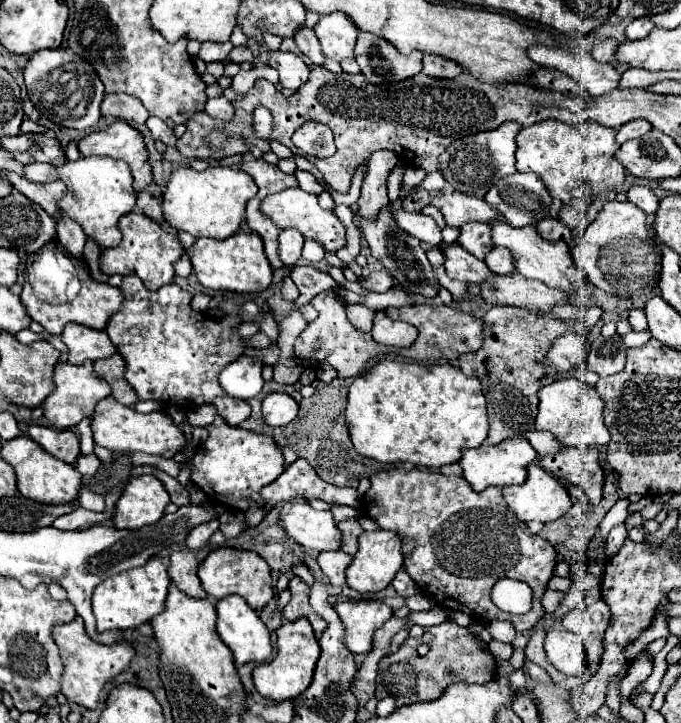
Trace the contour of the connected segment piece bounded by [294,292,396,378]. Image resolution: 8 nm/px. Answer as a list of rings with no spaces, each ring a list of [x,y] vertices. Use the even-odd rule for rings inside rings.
[[[322,292],[322,294],[314,296],[312,304],[314,304],[314,308],[318,310],[318,318],[304,328],[304,332],[296,338],[296,344],[294,344],[296,356],[298,356],[300,360],[308,358],[310,352],[314,350],[314,348],[312,348],[314,342],[320,340],[322,346],[320,346],[320,350],[316,352],[316,360],[320,362],[320,360],[328,358],[328,362],[336,368],[338,378],[350,378],[350,376],[356,376],[356,374],[362,370],[362,366],[364,366],[366,360],[370,360],[370,358],[374,358],[374,356],[378,356],[378,354],[392,354],[392,352],[396,352],[396,348],[390,348],[390,346],[384,346],[384,344],[374,342],[372,334],[366,334],[366,332],[356,330],[356,328],[348,322],[344,304],[340,302],[340,298],[338,298],[334,292]]]

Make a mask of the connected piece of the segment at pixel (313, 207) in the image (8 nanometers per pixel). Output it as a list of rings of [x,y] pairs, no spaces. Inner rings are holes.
[[[286,188],[278,194],[270,194],[262,200],[262,214],[266,214],[280,230],[284,228],[296,228],[298,232],[304,234],[304,238],[318,242],[320,246],[324,246],[324,250],[328,252],[336,252],[346,244],[344,238],[344,226],[342,222],[336,218],[336,214],[320,208],[318,204],[318,196],[316,194],[308,194],[300,188]]]

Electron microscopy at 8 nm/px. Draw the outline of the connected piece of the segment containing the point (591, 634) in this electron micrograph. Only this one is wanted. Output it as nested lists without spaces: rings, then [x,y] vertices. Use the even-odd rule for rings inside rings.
[[[598,600],[592,606],[578,604],[562,618],[562,626],[582,638],[592,672],[596,672],[600,666],[600,658],[604,650],[602,638],[608,624],[610,624],[610,608],[602,600]]]

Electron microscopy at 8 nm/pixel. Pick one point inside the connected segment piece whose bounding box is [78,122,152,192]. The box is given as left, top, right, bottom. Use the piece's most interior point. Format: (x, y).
(120, 141)

